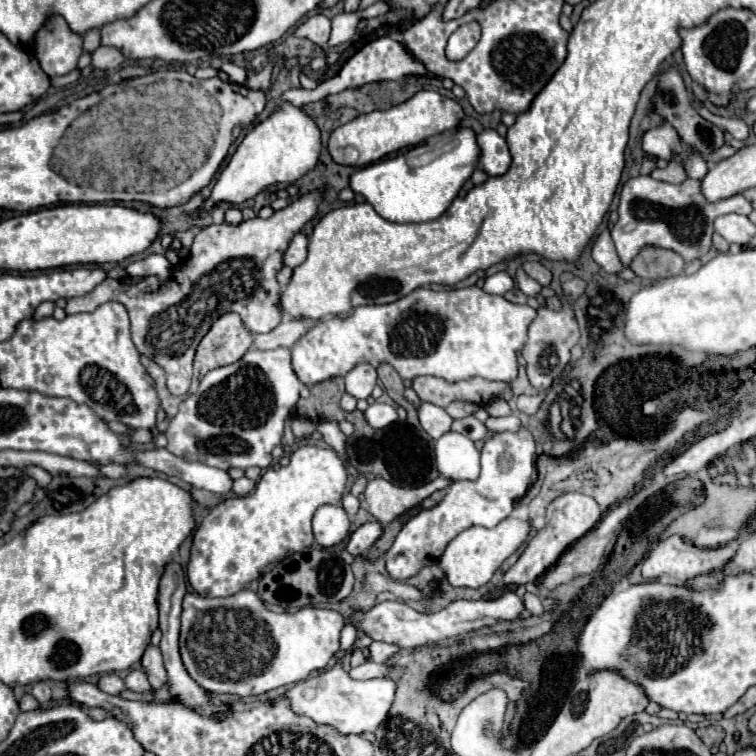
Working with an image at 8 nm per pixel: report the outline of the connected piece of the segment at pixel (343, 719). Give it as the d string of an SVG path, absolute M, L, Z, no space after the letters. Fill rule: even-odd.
M336 664L334 668L288 688L284 698L290 700L294 714L308 716L316 724L332 726L340 734L364 734L374 732L386 720L386 714L394 700L394 688L396 684L390 678L374 678L362 682L352 680L342 670L342 666Z

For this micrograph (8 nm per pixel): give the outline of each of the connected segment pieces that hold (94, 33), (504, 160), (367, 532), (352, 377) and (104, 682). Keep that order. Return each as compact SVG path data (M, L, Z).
M90 30L82 36L84 40L84 52L94 52L98 46L100 46L100 30Z
M488 128L482 134L478 134L478 146L480 146L480 164L488 176L502 176L510 168L512 156L508 144L496 130Z
M366 522L356 532L352 532L352 536L346 544L346 550L352 556L366 554L372 548L372 544L380 538L380 534L382 534L382 526L378 522Z
M360 364L352 368L346 376L346 392L352 394L356 400L366 400L372 394L372 388L376 386L376 370L368 364Z
M104 674L98 682L98 688L104 690L106 694L120 694L124 688L124 680L118 678L116 674Z

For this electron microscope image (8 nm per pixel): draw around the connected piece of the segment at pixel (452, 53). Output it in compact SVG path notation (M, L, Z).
M470 22L470 24L464 24L460 26L448 40L448 46L446 46L446 56L450 60L460 60L464 58L480 40L480 26L478 22Z

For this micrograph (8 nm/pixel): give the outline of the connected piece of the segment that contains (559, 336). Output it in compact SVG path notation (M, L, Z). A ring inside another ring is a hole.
M564 302L564 310L554 312L554 310L538 310L538 316L528 328L528 340L524 344L524 360L526 360L526 374L530 384L536 390L546 390L552 386L556 376L560 376L570 362L570 350L578 344L580 332L578 332L578 322L574 318L574 312L570 306Z

